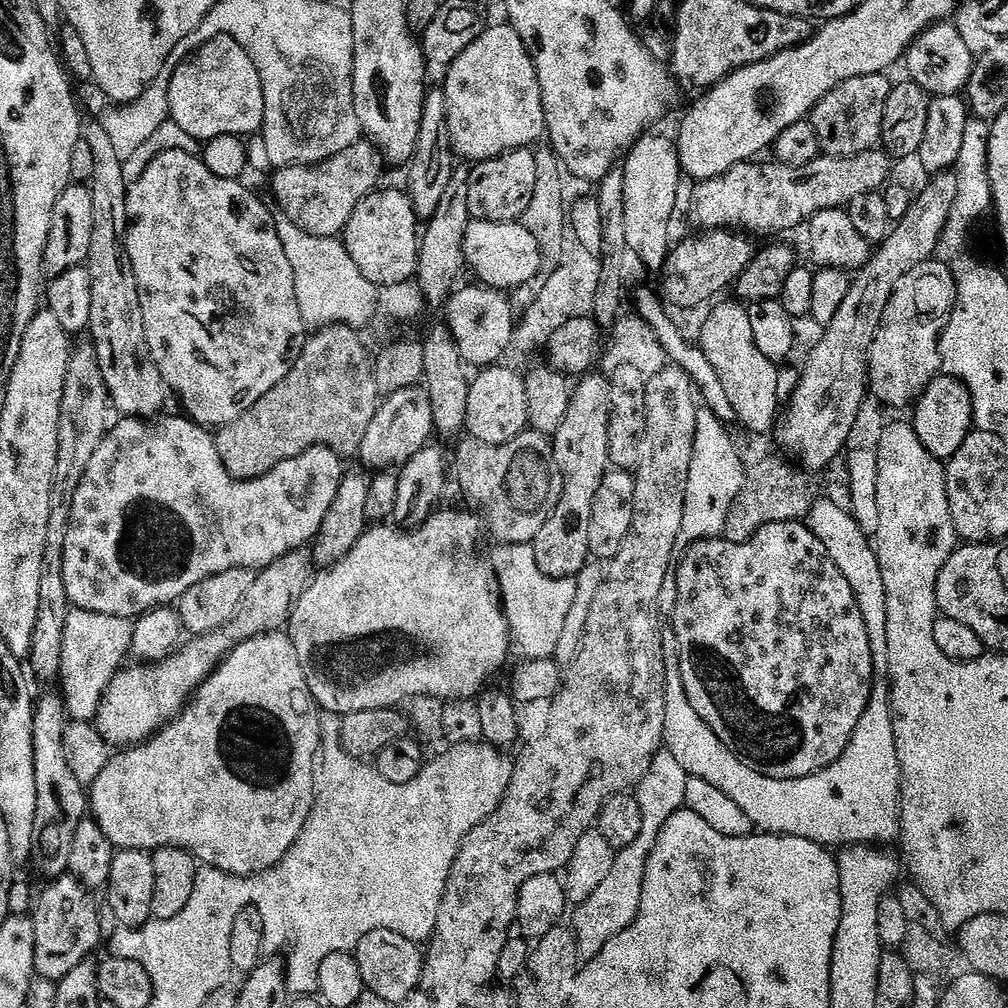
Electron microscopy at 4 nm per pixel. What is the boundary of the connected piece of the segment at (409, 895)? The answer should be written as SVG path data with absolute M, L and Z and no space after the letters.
M460 748L460 752L456 752L456 756L448 756L448 760L440 760L440 764L425 763L418 778L414 778L414 782L395 784L386 782L386 778L374 778L372 784L374 785L372 796L368 796L368 800L360 800L360 804L356 804L356 808L340 808L340 804L336 804L336 800L328 800L328 804L324 804L324 792L320 792L320 808L314 808L316 816L312 816L312 824L306 824L304 833L300 835L298 842L294 842L294 846L288 851L286 858L282 858L282 862L270 870L251 877L247 881L248 892L252 895L250 904L260 907L260 916L267 919L266 930L274 932L278 945L288 947L286 979L289 993L293 997L308 998L318 993L319 967L322 966L322 962L330 957L330 954L351 953L358 946L358 942L362 942L362 938L374 930L394 930L394 934L402 934L402 938L417 942L424 942L427 936L429 939L435 933L444 895L448 893L448 879L452 877L460 847L464 845L464 839L478 826L482 826L492 819L494 813L504 803L504 795L510 786L509 764L497 759L497 756L492 756L492 752L487 752L482 748Z

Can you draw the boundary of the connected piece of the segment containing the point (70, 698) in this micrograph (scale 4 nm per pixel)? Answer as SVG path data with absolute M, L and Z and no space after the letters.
M98 612L84 613L83 621L88 632L108 632L108 636L104 636L104 644L100 644L96 636L92 636L92 644L84 644L80 636L64 636L59 675L65 680L64 688L68 691L66 708L71 719L92 722L99 713L113 678L125 663L120 659L120 648L124 648L124 644L120 644L120 636L124 636L120 628L124 628L124 624L120 624L120 616L101 616Z

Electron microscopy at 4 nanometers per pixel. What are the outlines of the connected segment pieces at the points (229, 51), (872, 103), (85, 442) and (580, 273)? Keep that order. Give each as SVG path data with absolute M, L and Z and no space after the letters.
M213 35L209 39L185 68L177 70L172 88L167 89L170 119L200 142L219 136L255 137L263 126L264 110L259 70L232 35Z
M879 72L842 82L810 113L810 121L820 138L821 149L830 156L858 156L873 151L884 135L886 108L894 97L891 75Z
M88 330L79 331L71 337L64 376L63 394L60 406L58 428L58 452L56 454L56 474L50 488L50 519L44 546L42 573L40 573L40 596L38 620L40 626L44 618L44 608L62 608L68 616L72 605L68 601L64 580L64 554L66 537L72 525L74 494L85 477L86 468L101 441L107 437L121 419L111 394L106 386L93 337Z
M581 250L567 255L564 262L558 262L554 272L547 278L542 290L527 306L523 316L521 313L518 328L526 333L527 342L534 348L547 347L549 338L567 324L569 320L593 315L594 299L598 291L602 262L594 265L593 260L585 256Z

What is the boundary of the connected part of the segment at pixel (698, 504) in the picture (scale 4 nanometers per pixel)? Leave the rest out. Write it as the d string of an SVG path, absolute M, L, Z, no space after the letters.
M701 405L695 412L694 453L683 503L682 530L679 540L714 540L722 536L726 518L734 500L743 489L745 480L739 455L730 450L730 440L719 416Z

